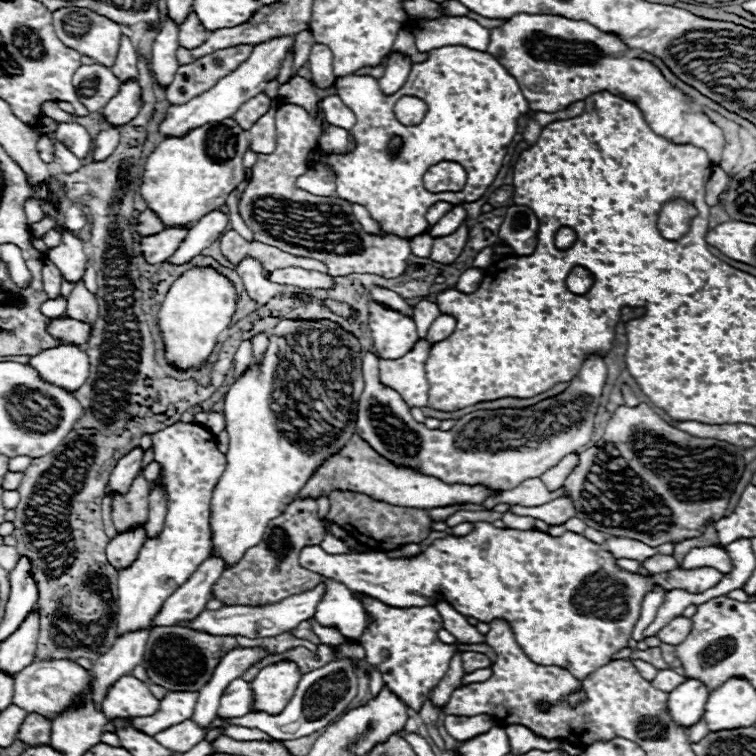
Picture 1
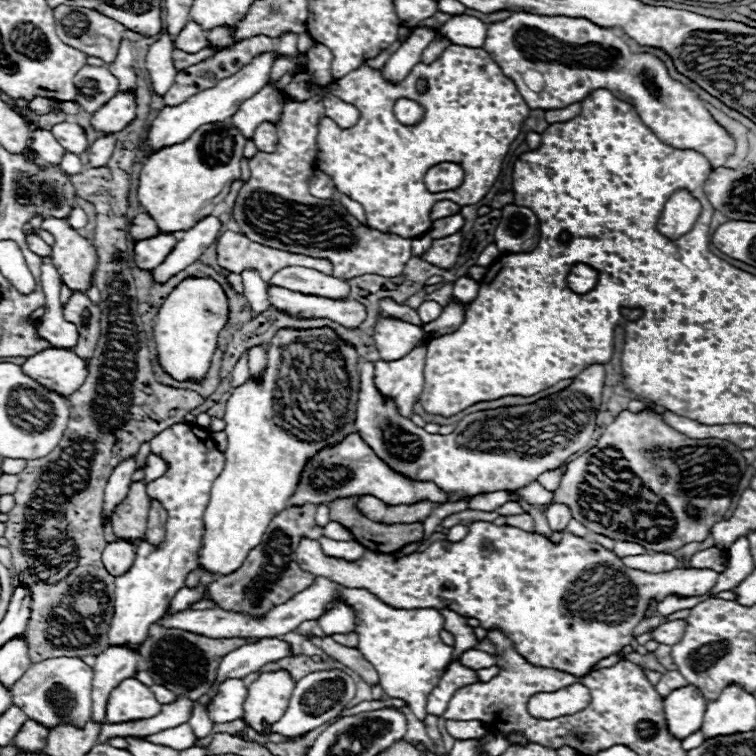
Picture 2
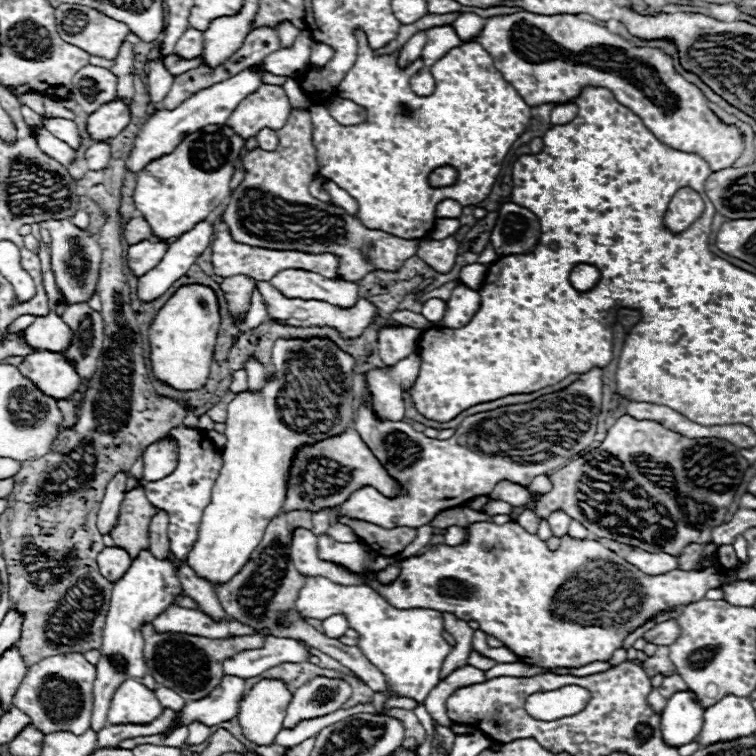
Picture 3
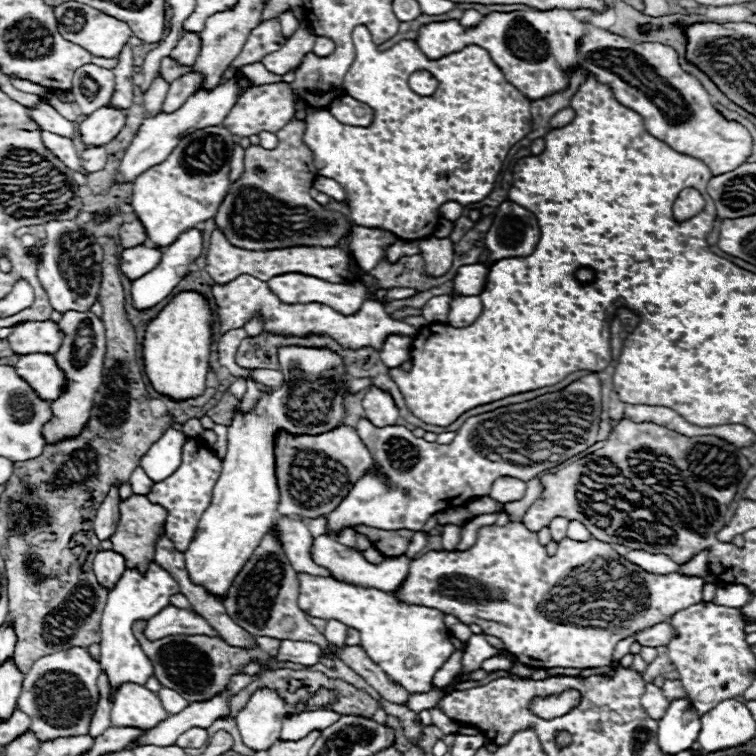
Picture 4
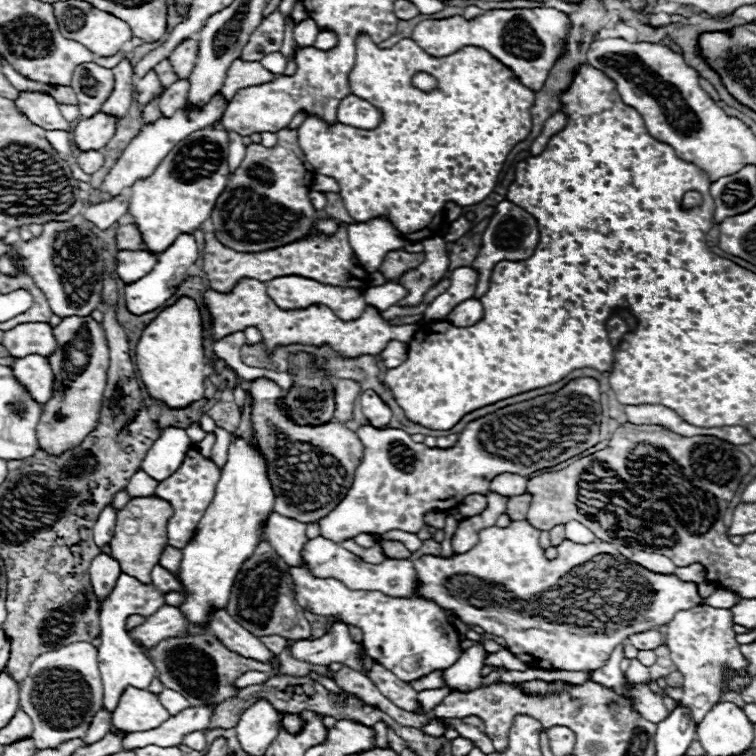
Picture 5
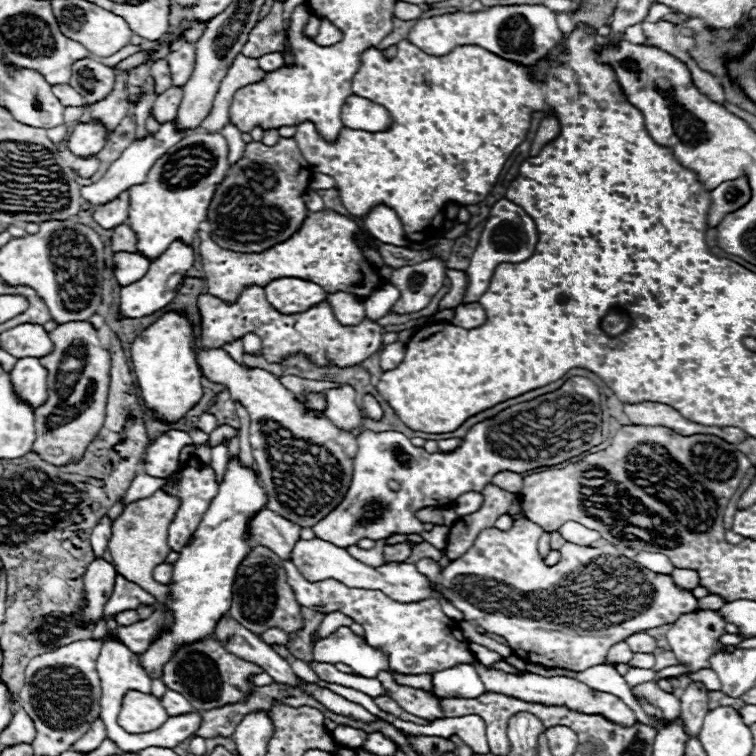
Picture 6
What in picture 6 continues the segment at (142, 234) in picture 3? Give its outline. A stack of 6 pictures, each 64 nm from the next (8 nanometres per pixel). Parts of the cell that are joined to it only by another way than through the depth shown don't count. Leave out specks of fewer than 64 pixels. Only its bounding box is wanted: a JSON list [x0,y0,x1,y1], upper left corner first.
[112,224,136,252]

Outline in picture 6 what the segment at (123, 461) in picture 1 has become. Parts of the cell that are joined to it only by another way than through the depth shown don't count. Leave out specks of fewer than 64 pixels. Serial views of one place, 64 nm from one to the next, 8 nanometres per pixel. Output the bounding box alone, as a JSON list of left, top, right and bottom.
[90,516,112,558]

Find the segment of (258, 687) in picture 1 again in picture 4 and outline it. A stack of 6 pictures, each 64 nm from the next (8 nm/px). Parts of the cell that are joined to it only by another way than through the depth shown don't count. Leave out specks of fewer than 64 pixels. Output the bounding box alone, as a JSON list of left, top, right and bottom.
[236,688,290,750]

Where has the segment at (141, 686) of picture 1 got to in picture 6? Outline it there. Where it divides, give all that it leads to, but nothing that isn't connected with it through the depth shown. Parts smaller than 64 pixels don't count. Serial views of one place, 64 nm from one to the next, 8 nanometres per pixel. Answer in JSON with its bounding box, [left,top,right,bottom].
[118,690,168,734]

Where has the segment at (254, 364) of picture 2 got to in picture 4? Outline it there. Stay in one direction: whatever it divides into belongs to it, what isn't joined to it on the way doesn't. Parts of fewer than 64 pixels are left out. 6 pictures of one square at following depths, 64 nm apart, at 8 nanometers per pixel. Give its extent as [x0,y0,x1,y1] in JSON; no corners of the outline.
[240,376,262,412]

